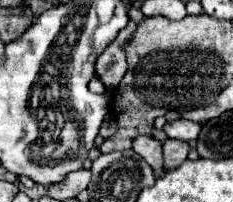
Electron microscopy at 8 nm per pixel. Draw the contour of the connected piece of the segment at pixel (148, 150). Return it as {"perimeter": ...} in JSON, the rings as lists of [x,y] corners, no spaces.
{"perimeter":[[[137,136],[133,140],[133,150],[147,160],[147,164],[153,168],[153,172],[159,176],[163,174],[163,152],[161,152],[161,142],[151,138],[151,136]]]}

